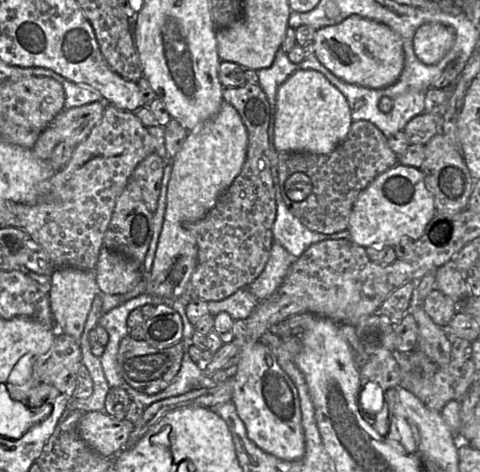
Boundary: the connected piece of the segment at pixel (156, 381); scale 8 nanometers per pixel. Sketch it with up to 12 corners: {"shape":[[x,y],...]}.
{"shape":[[130,334],[119,345],[118,372],[146,395],[178,374],[183,342],[165,349]]}

